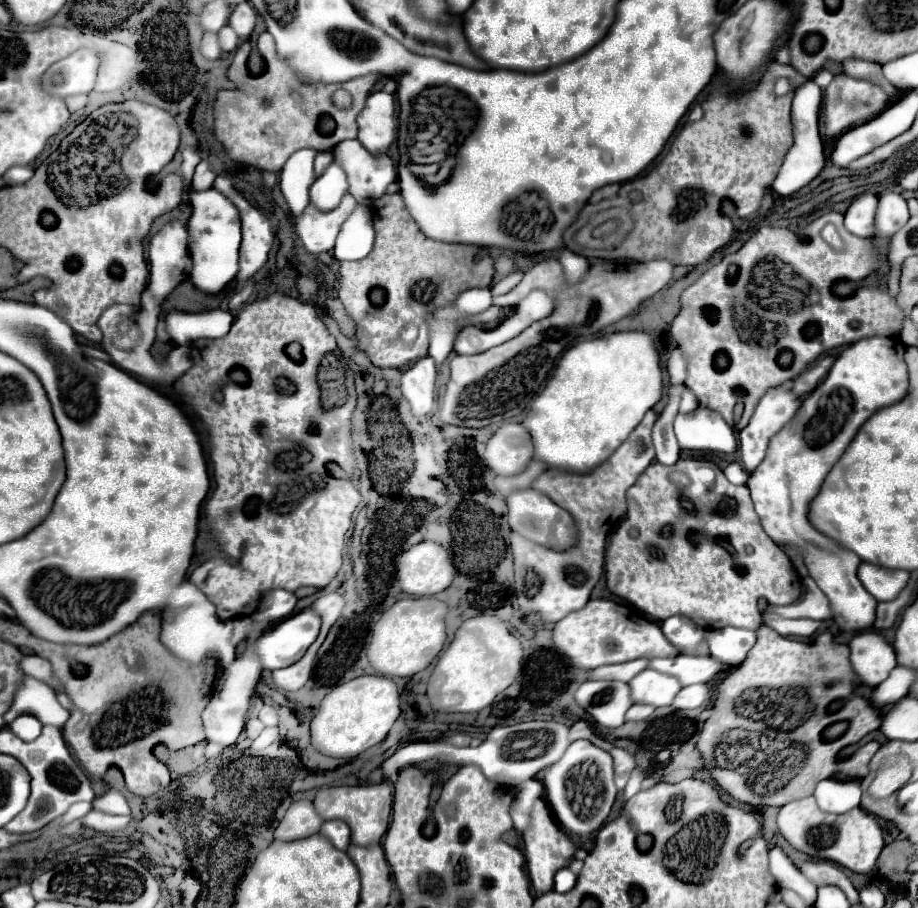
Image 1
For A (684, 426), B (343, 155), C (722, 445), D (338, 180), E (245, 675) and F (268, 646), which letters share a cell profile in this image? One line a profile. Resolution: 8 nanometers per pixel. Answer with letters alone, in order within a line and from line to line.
A C
B
D
E
F

